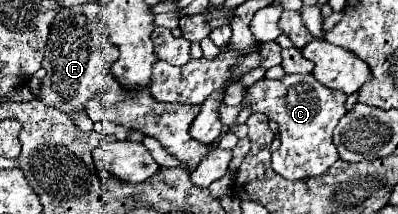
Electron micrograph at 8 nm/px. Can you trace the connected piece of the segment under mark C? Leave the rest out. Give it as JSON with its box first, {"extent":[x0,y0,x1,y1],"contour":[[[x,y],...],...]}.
{"extent":[244,75,346,181],"contour":[[[284,75],[278,81],[262,79],[248,87],[244,101],[252,111],[264,113],[280,127],[280,147],[272,151],[272,169],[290,181],[322,175],[338,159],[336,145],[332,143],[332,131],[338,119],[346,115],[346,95],[324,87],[314,75]]]}

